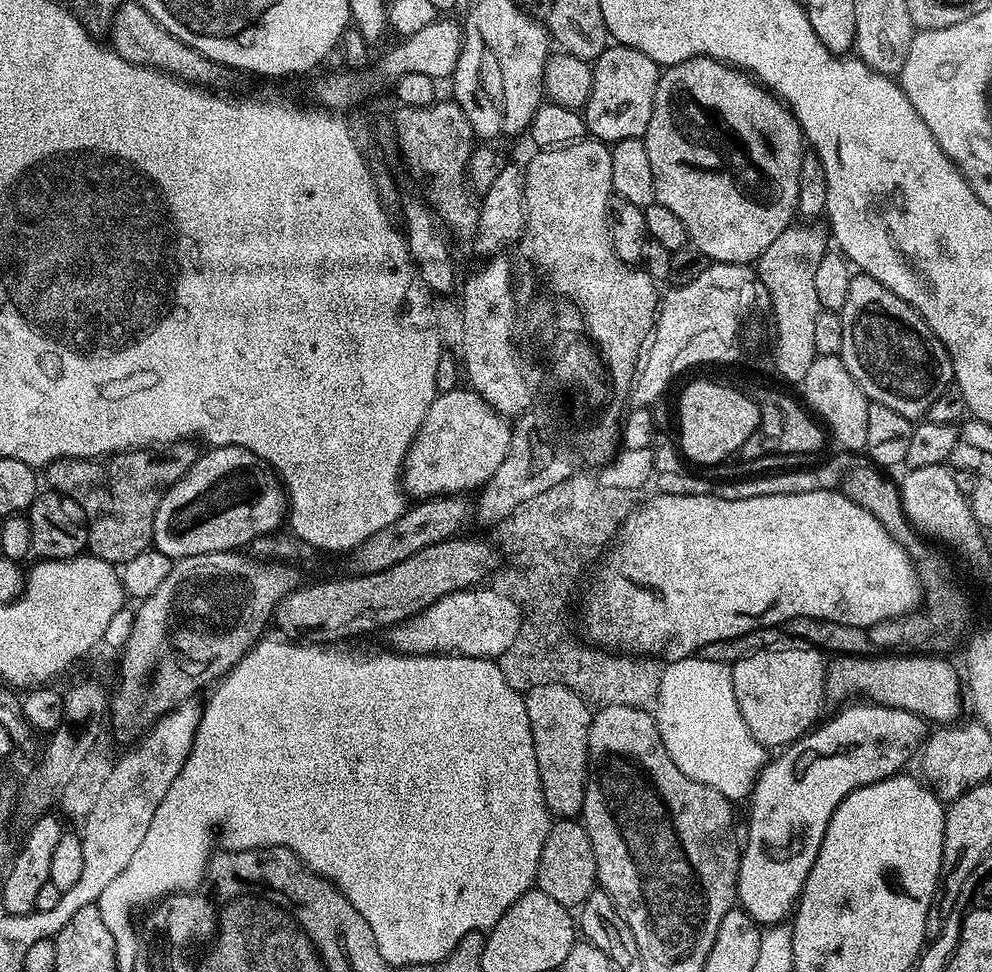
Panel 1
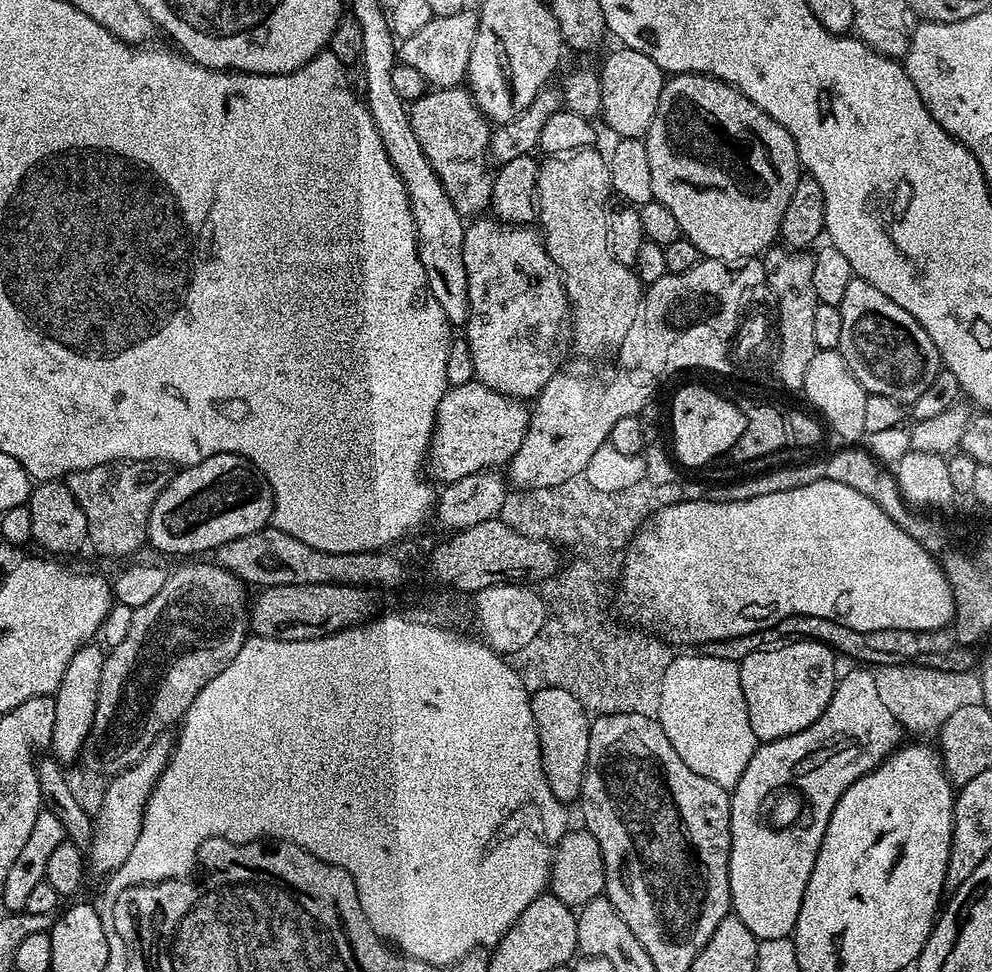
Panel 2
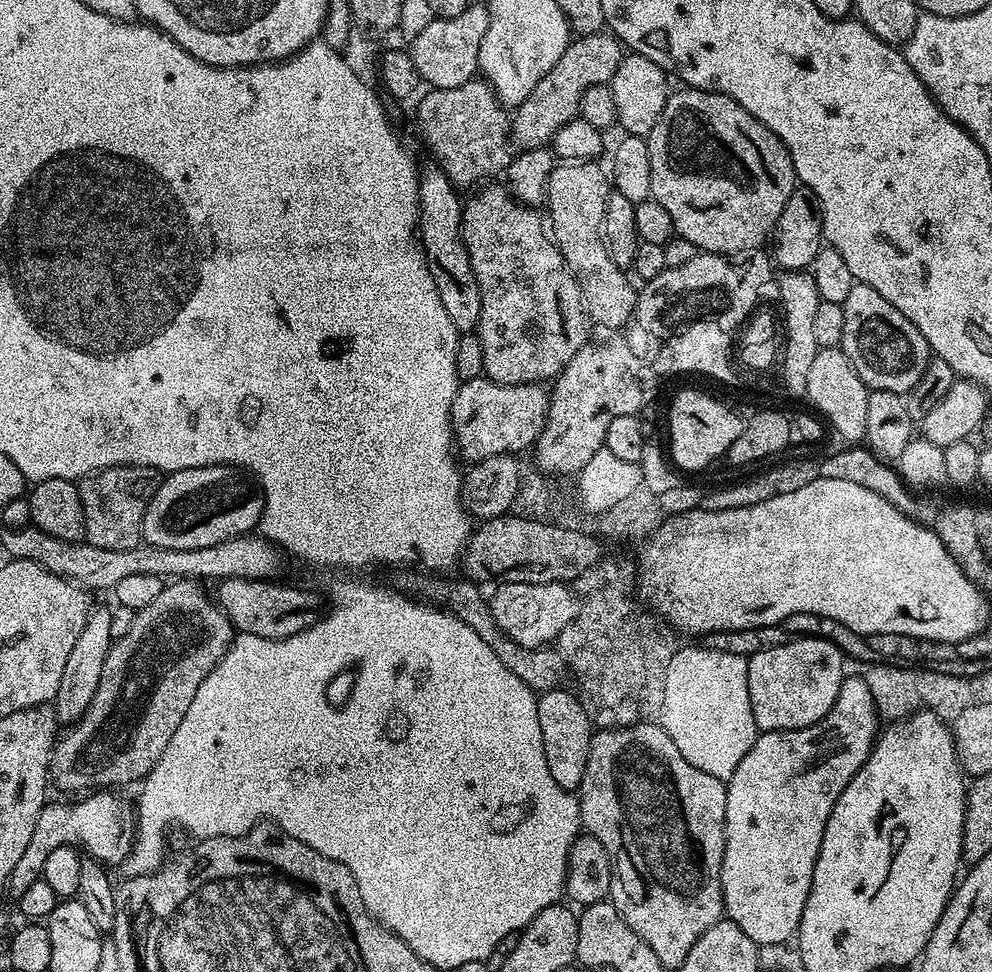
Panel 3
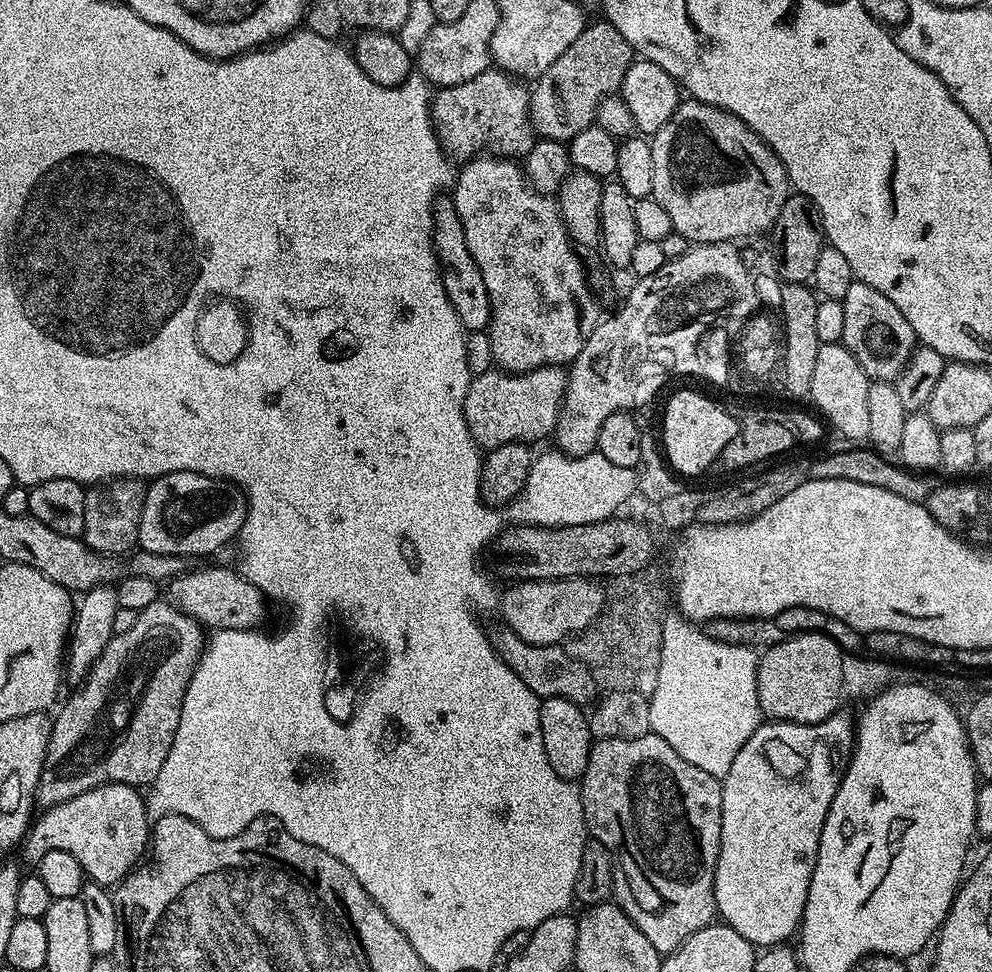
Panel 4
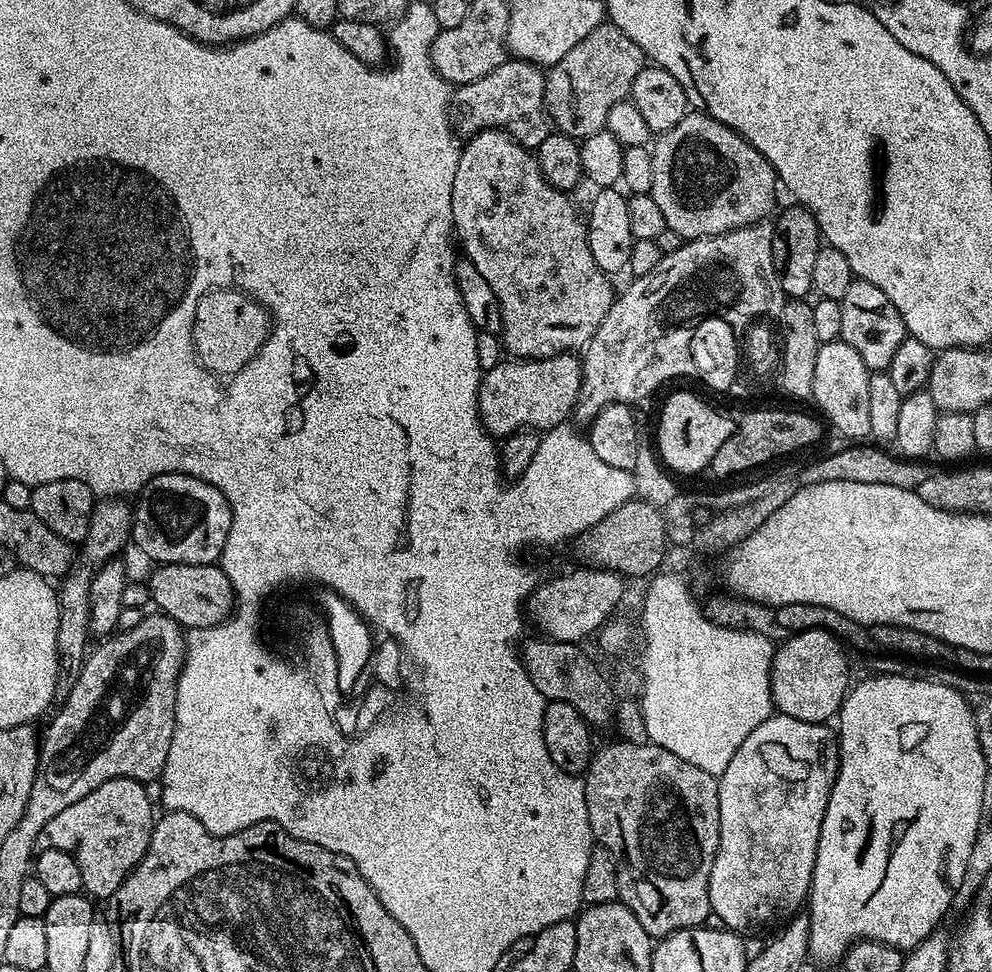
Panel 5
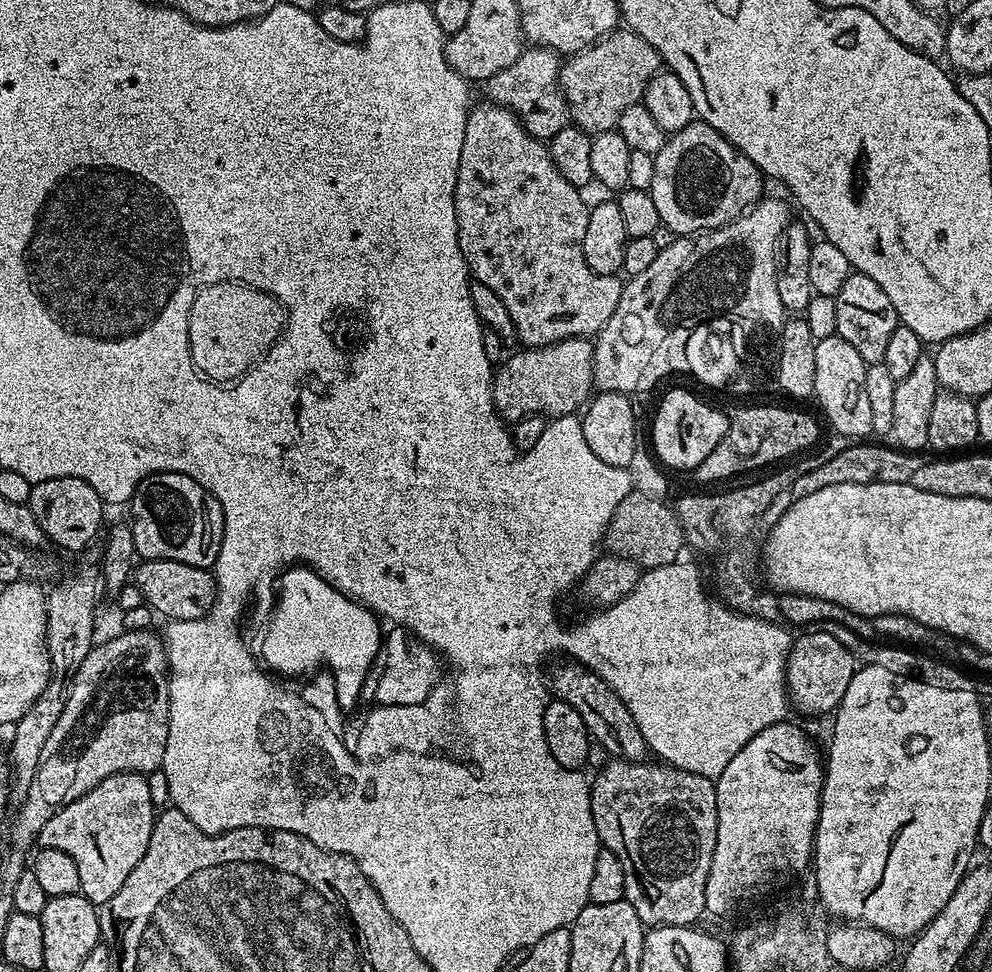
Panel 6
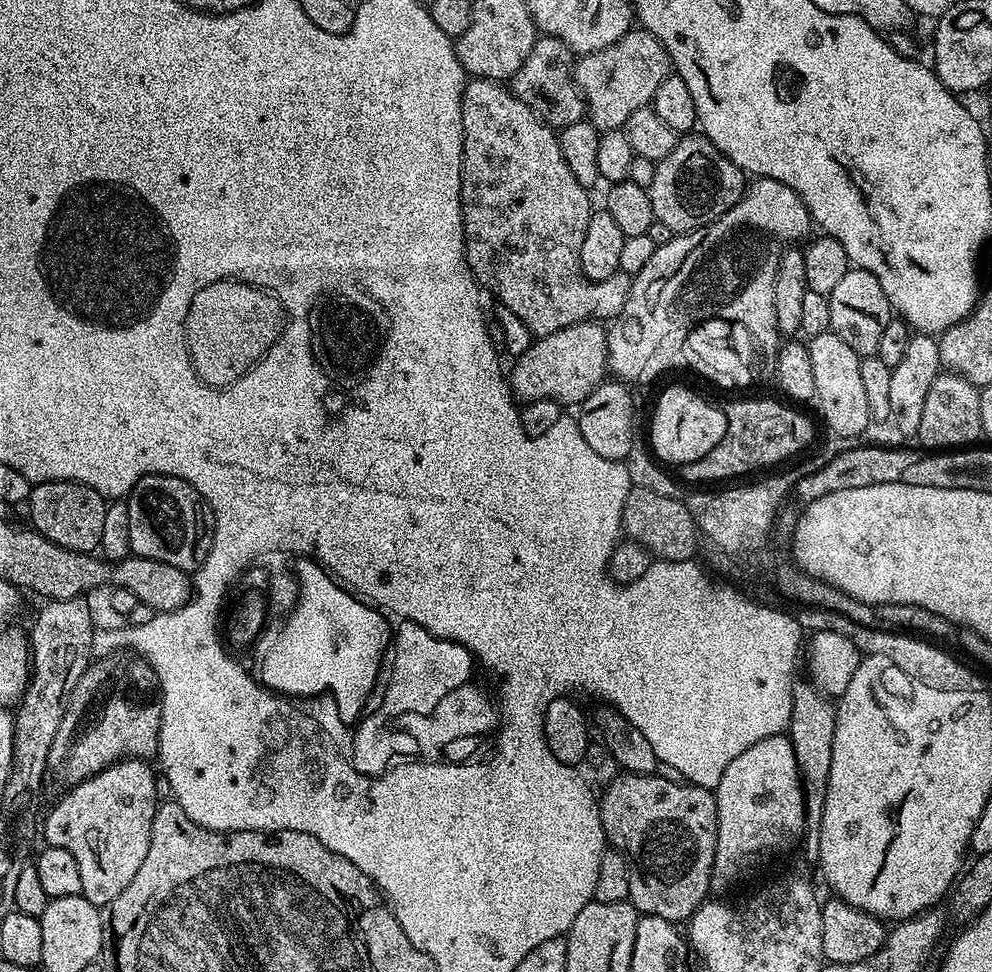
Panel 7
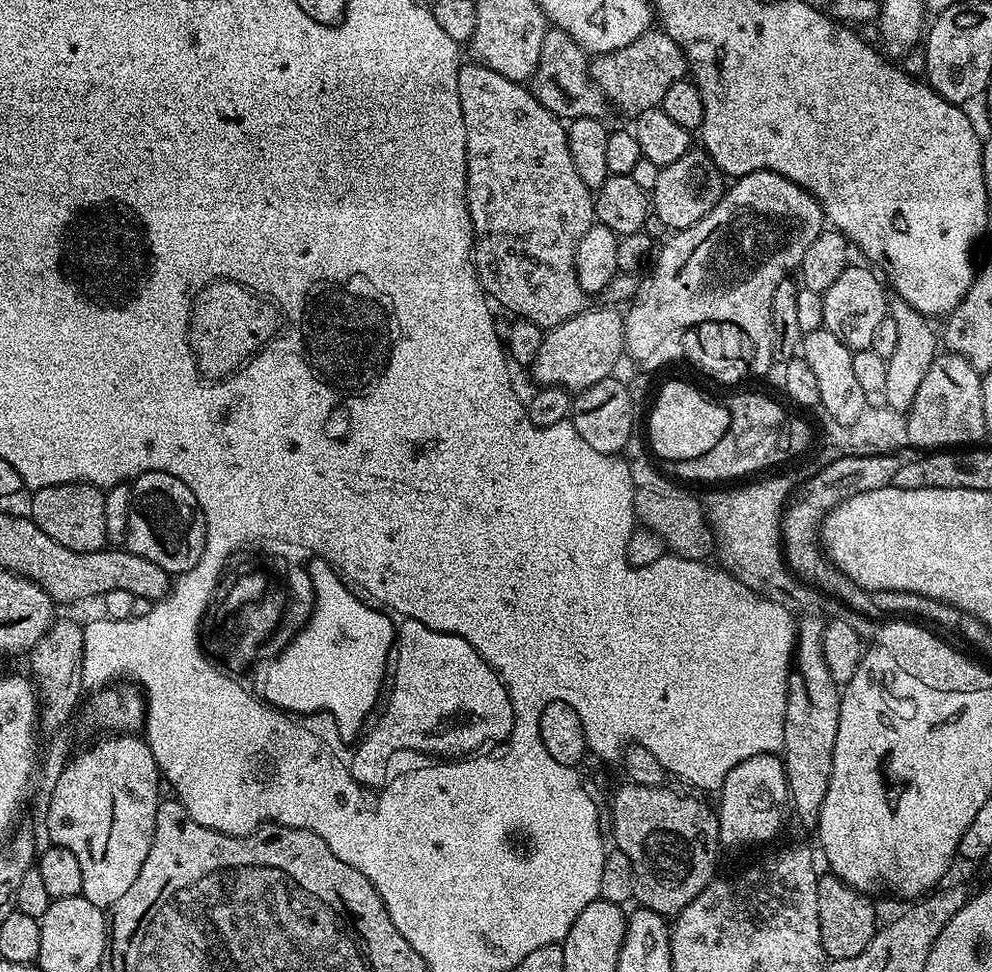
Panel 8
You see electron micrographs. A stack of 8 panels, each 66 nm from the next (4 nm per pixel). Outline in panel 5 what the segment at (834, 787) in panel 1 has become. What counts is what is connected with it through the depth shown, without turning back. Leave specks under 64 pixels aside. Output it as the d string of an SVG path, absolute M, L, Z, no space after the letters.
M773 714L746 737L746 742L738 746L738 754L730 758L730 766L718 777L718 818L720 819L720 845L714 858L714 866L710 870L710 906L711 915L717 916L725 929L737 934L744 934L747 928L760 928L763 924L776 924L787 921L805 907L808 894L812 891L812 875L814 862L818 854L818 838L822 834L822 818L826 818L826 806L830 802L830 790L836 781L840 769L840 741L837 733L828 729L827 723L807 724L798 718Z

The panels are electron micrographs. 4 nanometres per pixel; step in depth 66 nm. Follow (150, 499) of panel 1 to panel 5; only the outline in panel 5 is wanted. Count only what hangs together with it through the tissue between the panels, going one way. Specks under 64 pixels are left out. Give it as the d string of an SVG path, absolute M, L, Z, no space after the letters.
M100 498L93 503L90 514L90 530L86 530L86 538L82 542L84 548L84 564L88 569L73 567L67 576L63 577L59 585L58 595L60 597L60 613L58 614L58 654L60 655L60 670L64 674L75 674L84 665L86 653L89 651L90 633L88 631L88 609L68 608L72 600L87 597L88 581L90 579L89 570L97 566L108 563L109 560L119 557L120 551L124 547L129 547L132 535L132 514L133 505L124 498Z

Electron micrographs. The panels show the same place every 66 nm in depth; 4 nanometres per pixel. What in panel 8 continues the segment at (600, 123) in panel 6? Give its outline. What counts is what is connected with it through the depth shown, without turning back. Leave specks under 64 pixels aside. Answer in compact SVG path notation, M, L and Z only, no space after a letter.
M662 30L643 32L630 46L622 46L622 50L601 52L588 65L588 74L592 83L600 89L605 100L613 109L629 112L635 118L642 110L658 108L662 98L666 98L666 90L674 86L676 80L685 79L688 72L688 60L684 51Z

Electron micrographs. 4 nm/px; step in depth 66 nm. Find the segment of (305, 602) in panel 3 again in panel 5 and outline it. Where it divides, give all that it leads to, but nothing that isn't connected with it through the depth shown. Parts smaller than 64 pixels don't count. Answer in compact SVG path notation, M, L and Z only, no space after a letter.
M219 563L215 564L161 564L159 566L153 567L152 577L146 580L148 586L148 594L153 605L157 604L159 611L163 615L169 616L170 619L178 621L180 627L185 630L191 630L194 628L205 628L206 626L214 626L215 624L220 624L223 620L227 620L229 616L232 615L234 607L236 604L236 592L230 586L230 578L226 578L226 574L222 571Z

